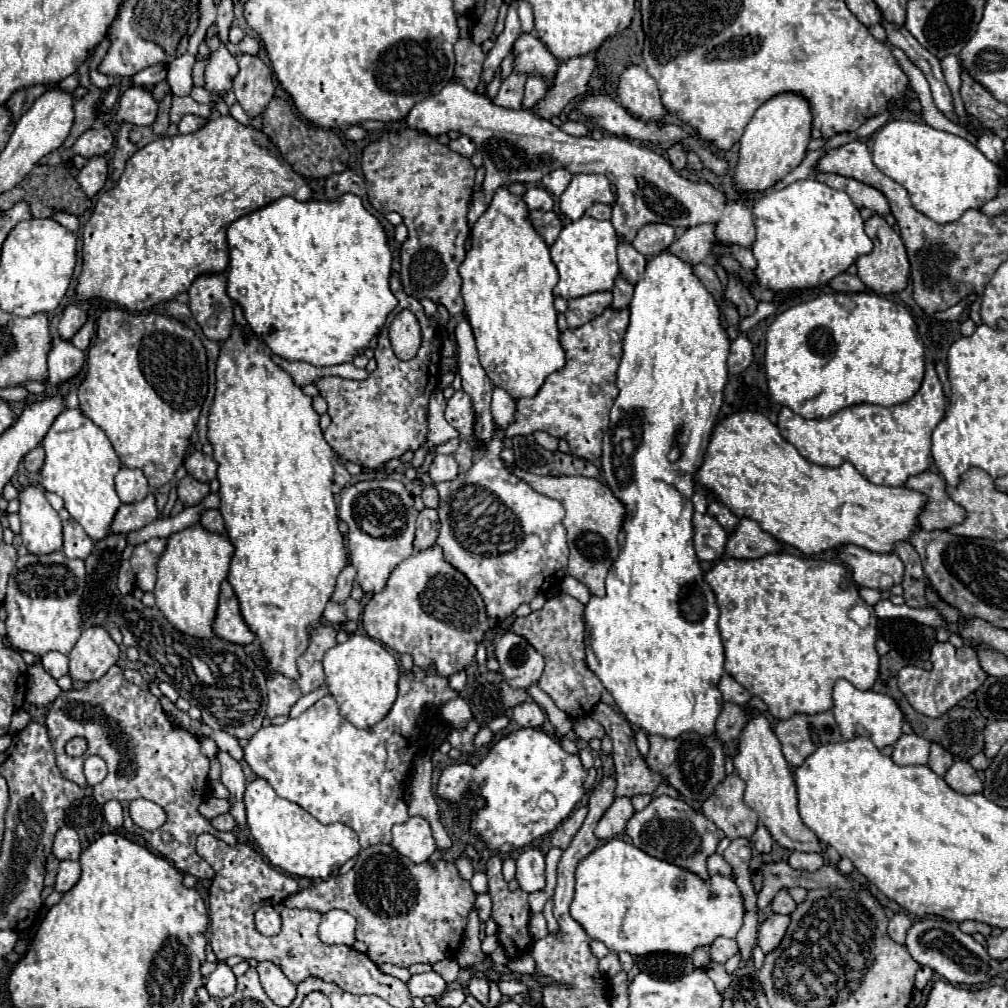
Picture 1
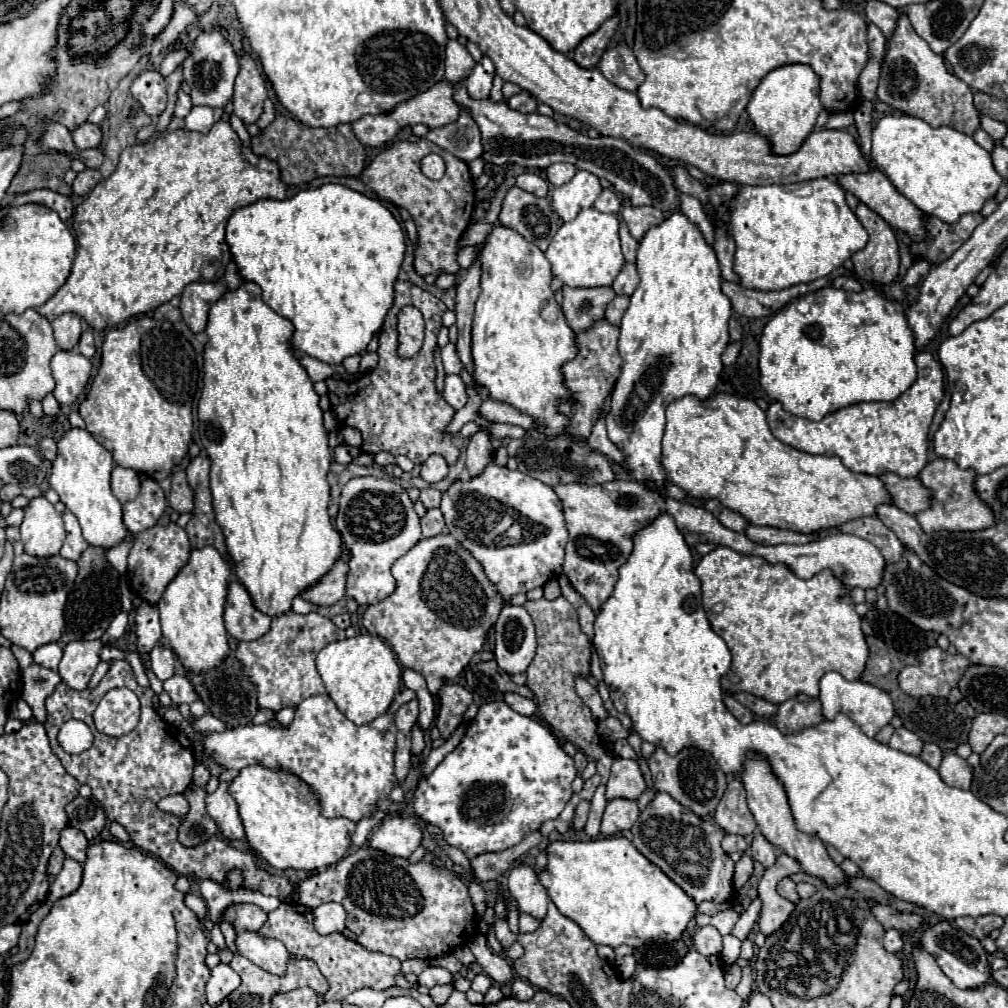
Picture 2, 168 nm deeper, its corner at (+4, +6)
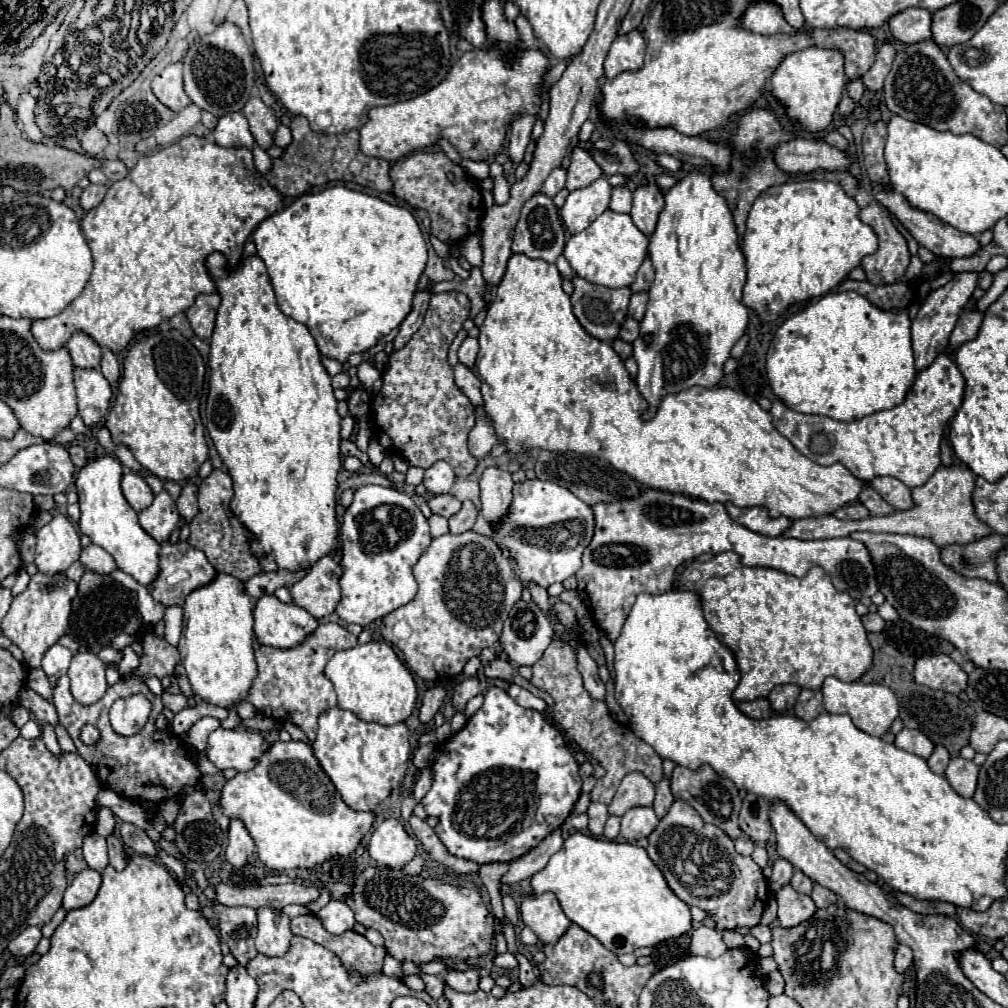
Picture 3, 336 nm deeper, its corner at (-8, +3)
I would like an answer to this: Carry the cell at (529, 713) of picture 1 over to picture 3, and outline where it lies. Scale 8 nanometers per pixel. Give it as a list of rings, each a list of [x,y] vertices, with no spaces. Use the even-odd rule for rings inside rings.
[[[512,684],[512,686],[508,688],[508,694],[510,694],[510,698],[512,698],[516,704],[520,704],[522,708],[532,708],[532,710],[538,710],[538,712],[544,712],[544,708],[546,708],[546,702],[544,702],[542,698],[530,694],[528,690],[524,690],[524,688],[520,688],[520,686],[514,686],[514,684]]]

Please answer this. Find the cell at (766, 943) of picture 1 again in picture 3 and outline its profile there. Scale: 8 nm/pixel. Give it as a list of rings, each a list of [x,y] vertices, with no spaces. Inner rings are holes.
[[[784,884],[776,892],[776,900],[778,900],[778,920],[782,928],[798,926],[816,912],[816,904],[808,896],[794,892],[790,884]]]

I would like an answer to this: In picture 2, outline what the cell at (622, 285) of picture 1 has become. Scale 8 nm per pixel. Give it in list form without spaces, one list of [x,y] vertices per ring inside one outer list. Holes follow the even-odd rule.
[[[616,297],[608,307],[606,307],[606,321],[612,323],[612,325],[620,325],[622,321],[622,315],[628,307],[628,297]]]

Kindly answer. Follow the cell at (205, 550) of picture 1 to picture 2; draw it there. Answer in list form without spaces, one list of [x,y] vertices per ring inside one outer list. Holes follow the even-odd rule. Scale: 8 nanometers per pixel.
[[[214,547],[194,549],[186,567],[172,579],[164,591],[158,611],[164,641],[170,645],[180,663],[190,671],[212,671],[230,655],[228,633],[224,629],[224,607],[228,595],[230,565]]]

